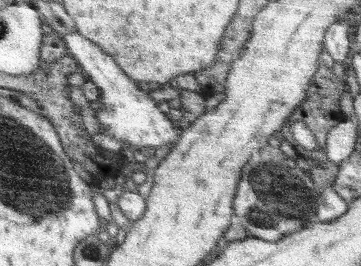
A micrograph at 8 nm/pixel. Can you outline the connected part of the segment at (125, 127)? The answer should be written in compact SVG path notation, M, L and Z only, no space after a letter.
M80 34L60 36L66 43L68 54L77 60L80 68L84 69L84 76L99 88L102 108L97 110L96 118L101 124L100 134L112 136L116 140L126 140L129 149L136 151L148 147L158 149L164 145L170 145L168 146L170 148L174 146L179 139L180 131L176 123L157 107L157 103L149 93L139 89L136 81L118 68L118 64L106 52L102 52L94 42L86 40Z

